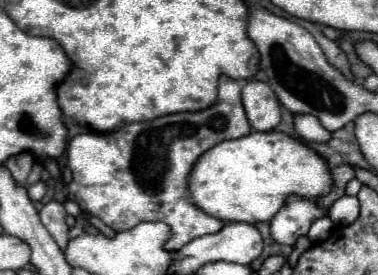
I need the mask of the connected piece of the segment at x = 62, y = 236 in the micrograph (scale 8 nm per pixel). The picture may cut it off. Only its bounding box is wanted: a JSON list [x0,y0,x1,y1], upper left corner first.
[40,199,68,251]

